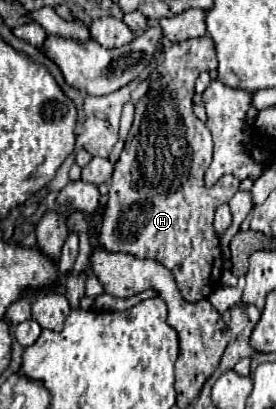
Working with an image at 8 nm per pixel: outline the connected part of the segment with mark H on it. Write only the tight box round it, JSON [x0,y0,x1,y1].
[98,35,240,301]

